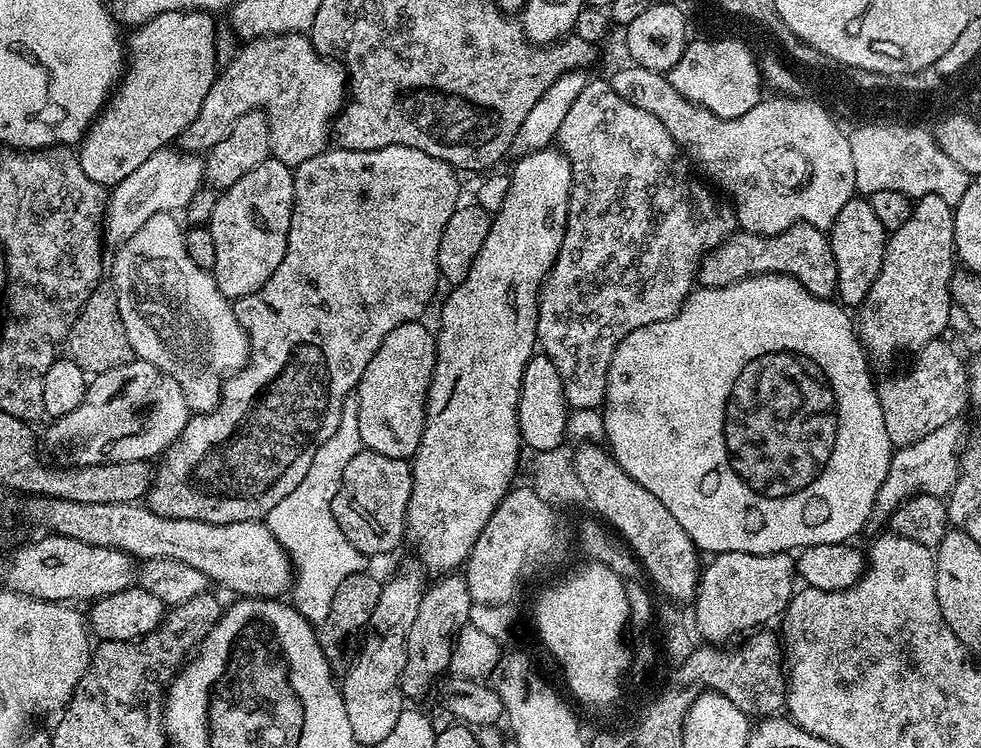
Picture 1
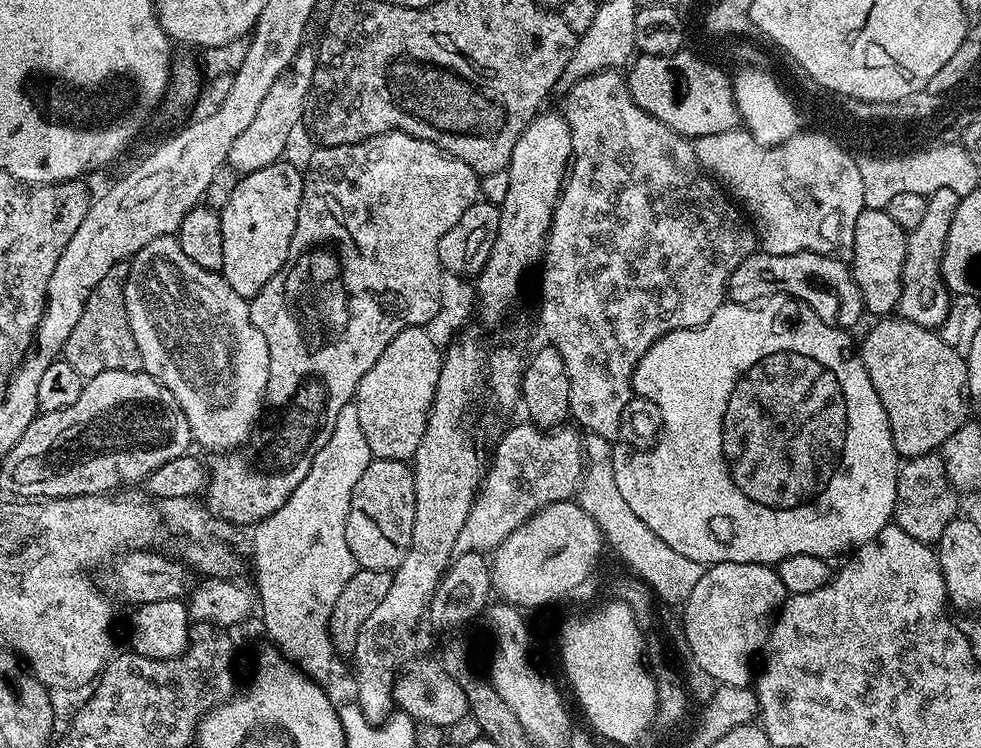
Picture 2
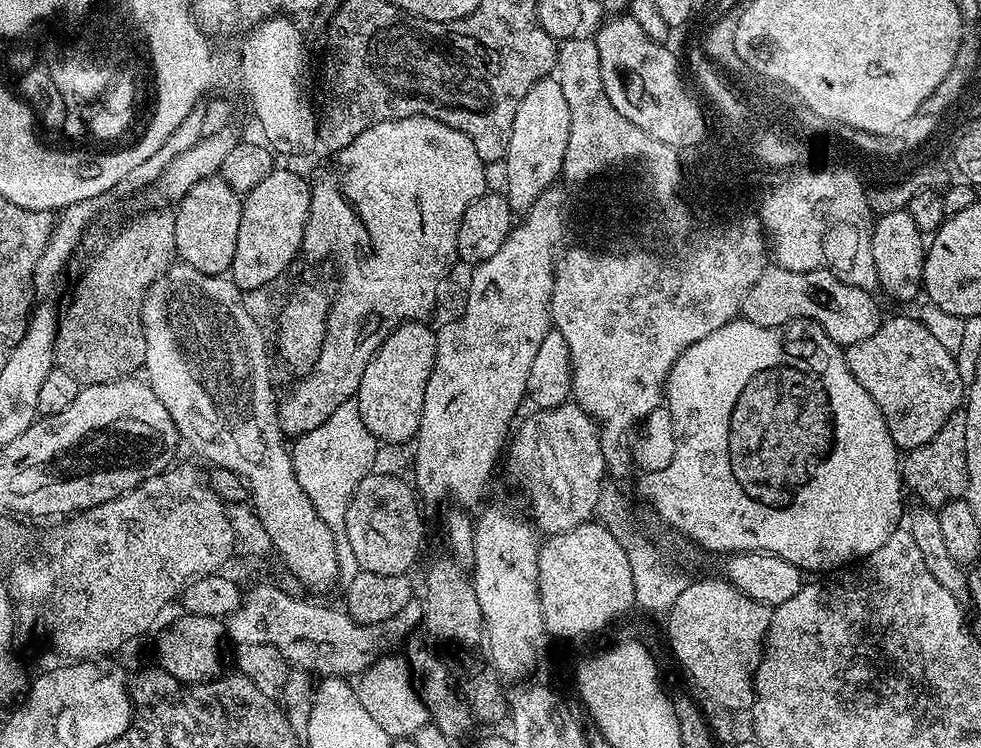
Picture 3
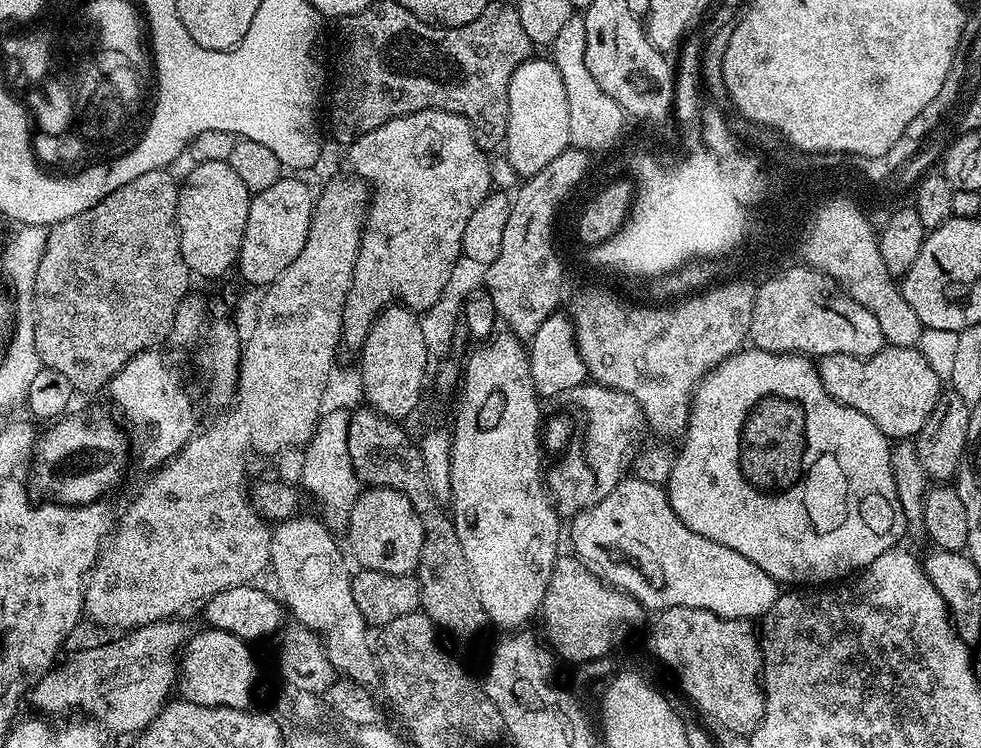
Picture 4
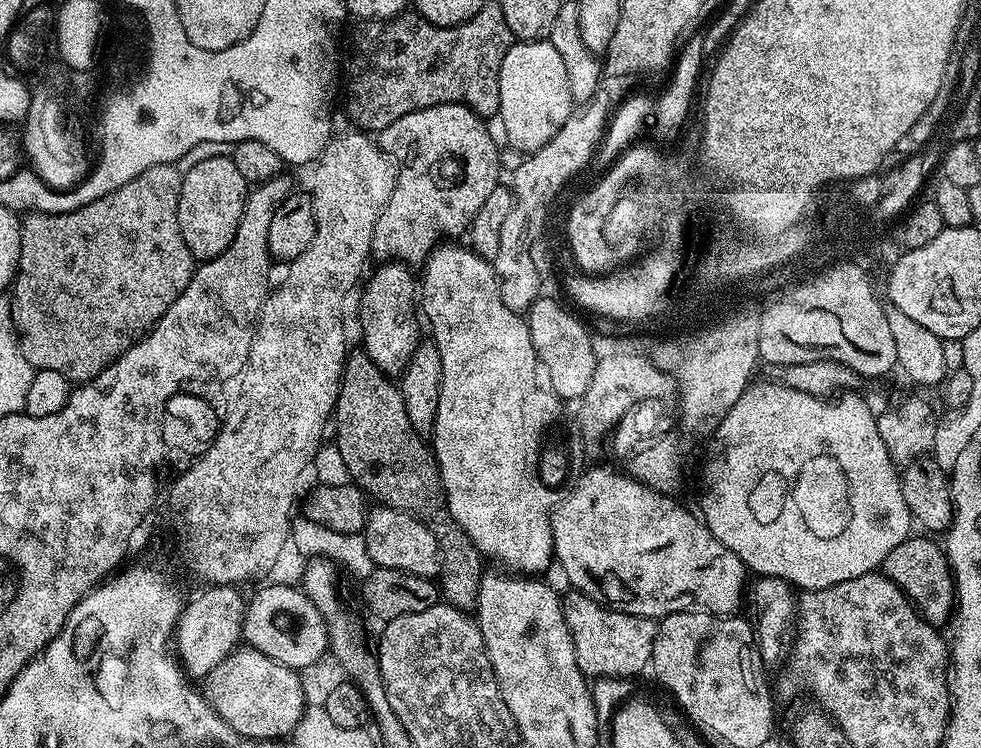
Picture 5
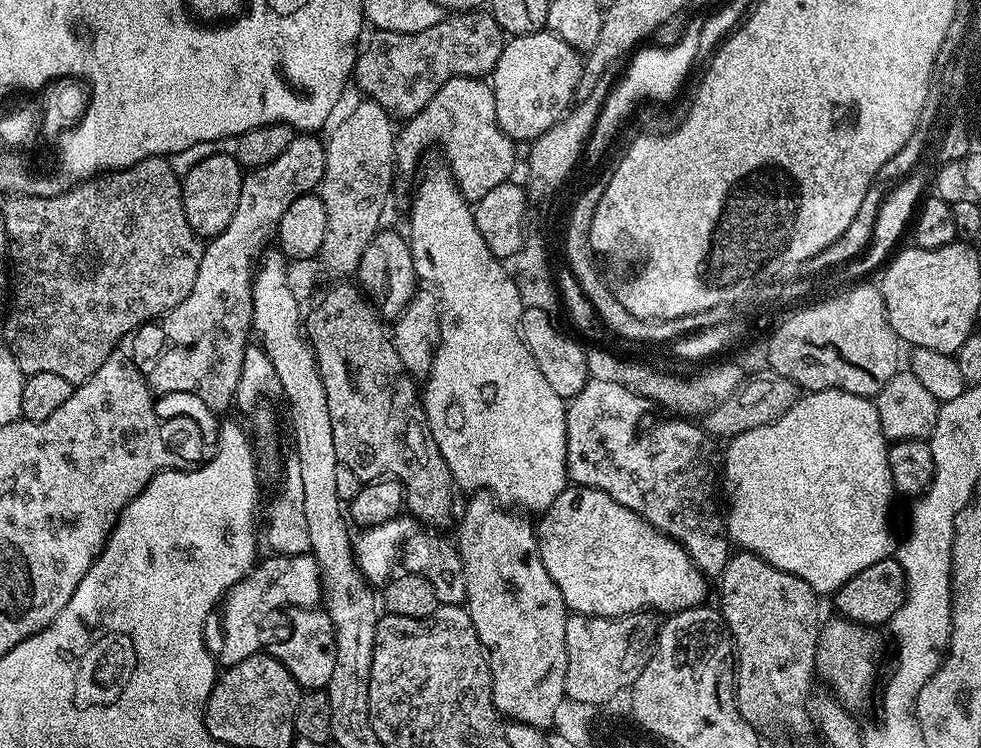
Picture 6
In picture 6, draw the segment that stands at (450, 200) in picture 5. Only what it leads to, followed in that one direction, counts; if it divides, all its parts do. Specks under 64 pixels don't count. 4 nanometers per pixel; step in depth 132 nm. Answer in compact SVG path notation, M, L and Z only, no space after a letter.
M455 76L430 98L430 102L417 116L411 117L404 129L395 133L395 171L412 172L420 155L431 144L440 143L444 151L446 167L452 172L460 192L470 202L478 201L482 194L494 190L494 186L509 183L512 167L517 167L512 139L498 126L496 99L491 83L475 76Z

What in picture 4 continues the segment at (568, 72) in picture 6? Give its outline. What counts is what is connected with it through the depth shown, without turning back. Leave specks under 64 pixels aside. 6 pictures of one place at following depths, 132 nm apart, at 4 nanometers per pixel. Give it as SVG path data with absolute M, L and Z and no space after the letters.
M529 58L523 60L514 70L514 78L510 78L510 114L504 135L503 147L510 166L514 166L517 177L527 178L538 174L538 170L546 170L558 154L562 154L571 145L570 138L570 109L566 106L566 90L562 87L562 74L558 74L551 59L536 60Z

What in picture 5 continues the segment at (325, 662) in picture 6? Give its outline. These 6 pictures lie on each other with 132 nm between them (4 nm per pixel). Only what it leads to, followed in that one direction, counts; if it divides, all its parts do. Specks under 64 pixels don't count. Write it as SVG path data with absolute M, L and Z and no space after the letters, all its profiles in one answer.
M268 584L251 596L244 609L242 640L247 647L266 654L266 658L297 670L314 667L330 648L328 624L318 606L299 587L291 588L288 584Z

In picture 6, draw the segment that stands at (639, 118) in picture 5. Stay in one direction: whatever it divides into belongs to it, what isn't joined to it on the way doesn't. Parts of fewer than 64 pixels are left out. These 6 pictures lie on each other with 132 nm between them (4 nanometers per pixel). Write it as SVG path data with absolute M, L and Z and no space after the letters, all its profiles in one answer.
M696 16L689 20L680 40L672 46L650 46L651 44L639 47L627 61L629 62L624 76L612 85L608 93L606 102L603 103L606 110L602 118L595 122L592 130L592 144L590 144L590 158L596 160L603 153L602 140L606 138L615 139L618 134L618 126L622 118L628 117L637 109L641 102L645 101L671 101L678 93L678 89L685 80L699 50L700 44L703 45L702 36L705 17Z

